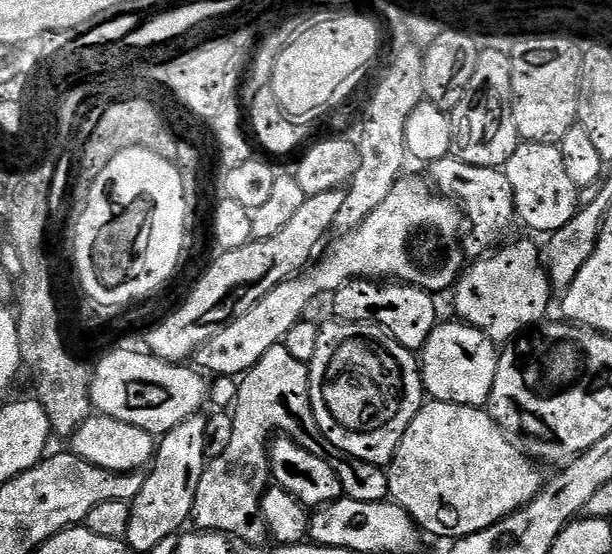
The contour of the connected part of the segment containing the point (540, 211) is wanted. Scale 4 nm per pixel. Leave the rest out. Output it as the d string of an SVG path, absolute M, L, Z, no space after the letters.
M519 141L516 152L506 162L504 173L508 176L508 184L512 186L512 196L514 197L514 213L519 223L523 222L530 230L539 230L543 236L555 234L568 220L572 220L578 213L580 205L578 203L579 186L572 184L572 179L568 177L568 171L564 169L562 151L557 145L549 142L523 142Z

